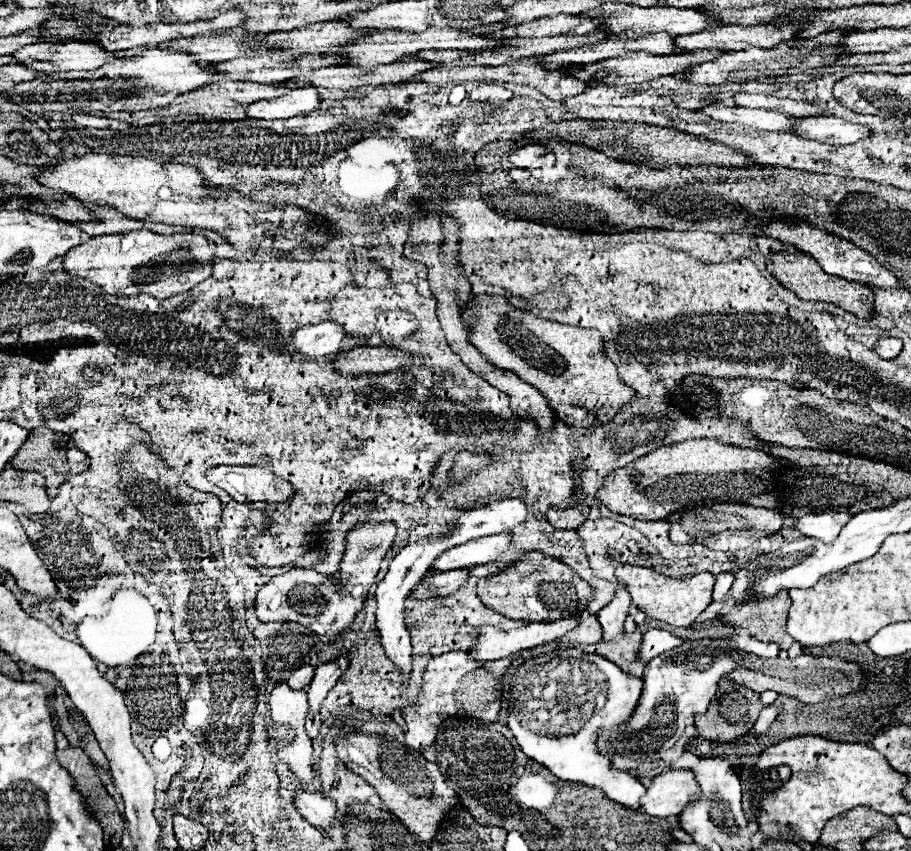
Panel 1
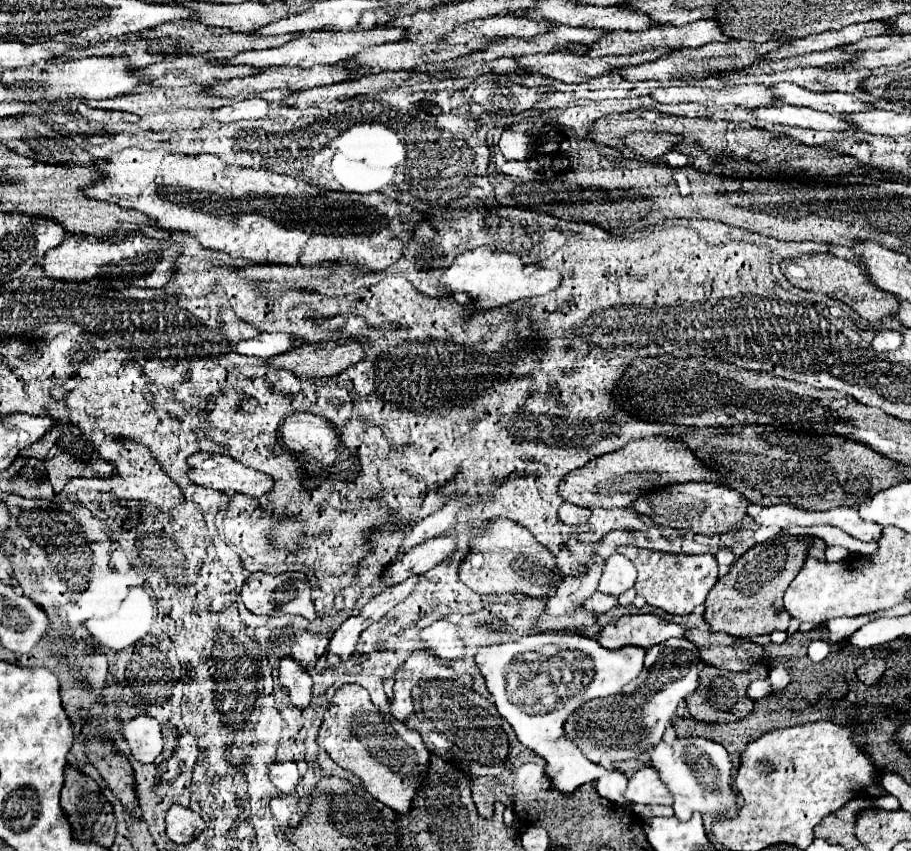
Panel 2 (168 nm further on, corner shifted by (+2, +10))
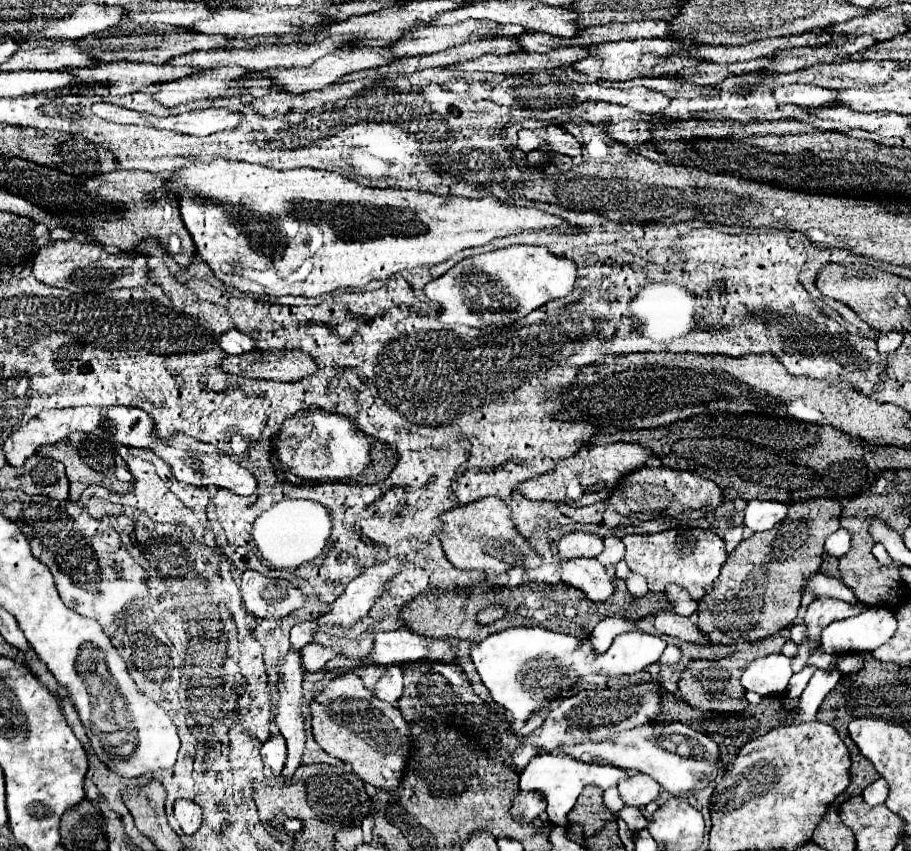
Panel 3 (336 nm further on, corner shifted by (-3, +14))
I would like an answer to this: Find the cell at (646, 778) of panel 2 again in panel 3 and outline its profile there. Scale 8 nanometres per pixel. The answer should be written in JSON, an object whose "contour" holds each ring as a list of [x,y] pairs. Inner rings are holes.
{"contour":[[[637,773],[627,781],[619,781],[619,793],[625,805],[639,807],[655,801],[661,793],[661,785],[653,777],[647,777],[645,773]]]}

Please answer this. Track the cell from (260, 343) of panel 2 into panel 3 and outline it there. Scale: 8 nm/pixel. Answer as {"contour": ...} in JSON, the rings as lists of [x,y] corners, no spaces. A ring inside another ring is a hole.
{"contour":[[[231,329],[225,335],[221,335],[221,349],[225,349],[229,355],[243,355],[247,351],[255,351],[253,347],[257,345],[257,339],[247,333],[241,333],[239,329]]]}

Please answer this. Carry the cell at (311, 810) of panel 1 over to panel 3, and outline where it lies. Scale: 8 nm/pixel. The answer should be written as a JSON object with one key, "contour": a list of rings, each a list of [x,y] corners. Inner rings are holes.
{"contour":[[[281,735],[271,737],[263,747],[261,747],[261,757],[267,767],[271,767],[273,775],[281,775],[287,759],[287,745]]]}

